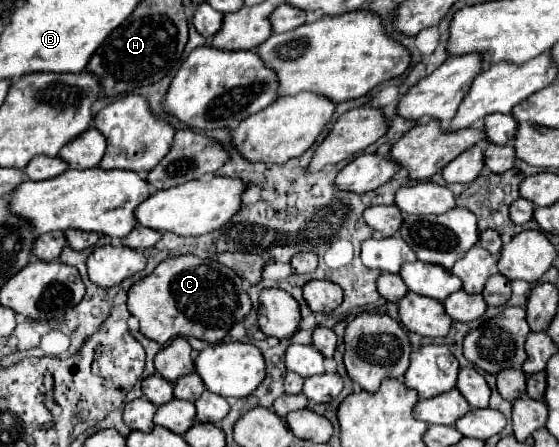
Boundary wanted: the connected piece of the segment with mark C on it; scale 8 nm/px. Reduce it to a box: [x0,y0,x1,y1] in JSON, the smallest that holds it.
[127,255,251,345]

